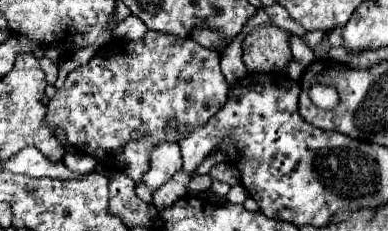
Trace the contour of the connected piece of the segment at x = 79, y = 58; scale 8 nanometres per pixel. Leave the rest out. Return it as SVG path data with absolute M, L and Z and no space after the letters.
M91 45L76 51L70 58L65 60L59 68L58 78L55 82L56 89L60 89L64 85L67 74L74 70L76 67L87 64L90 59L101 50L100 47Z

